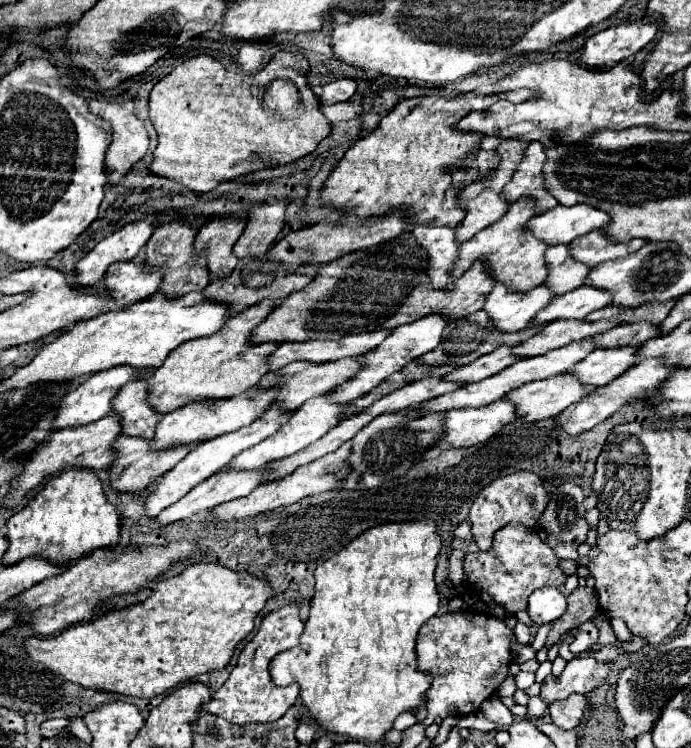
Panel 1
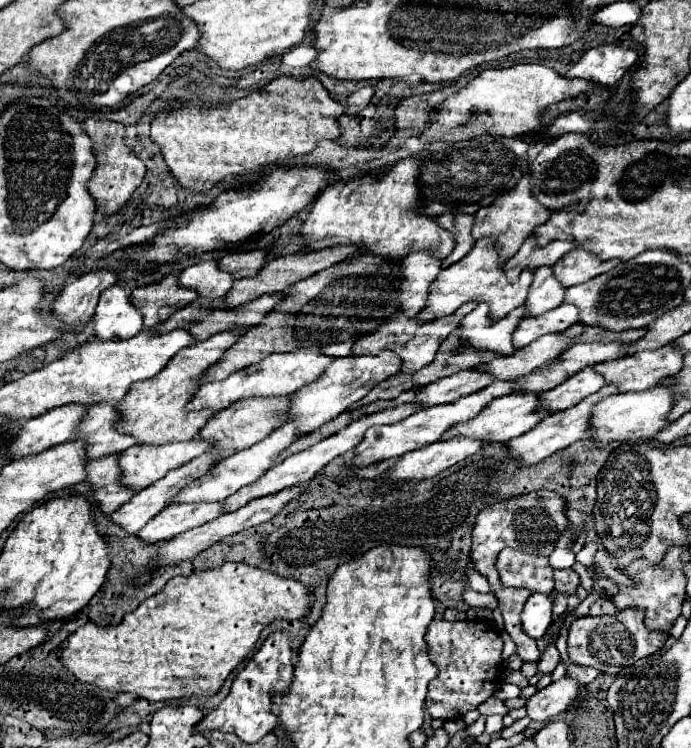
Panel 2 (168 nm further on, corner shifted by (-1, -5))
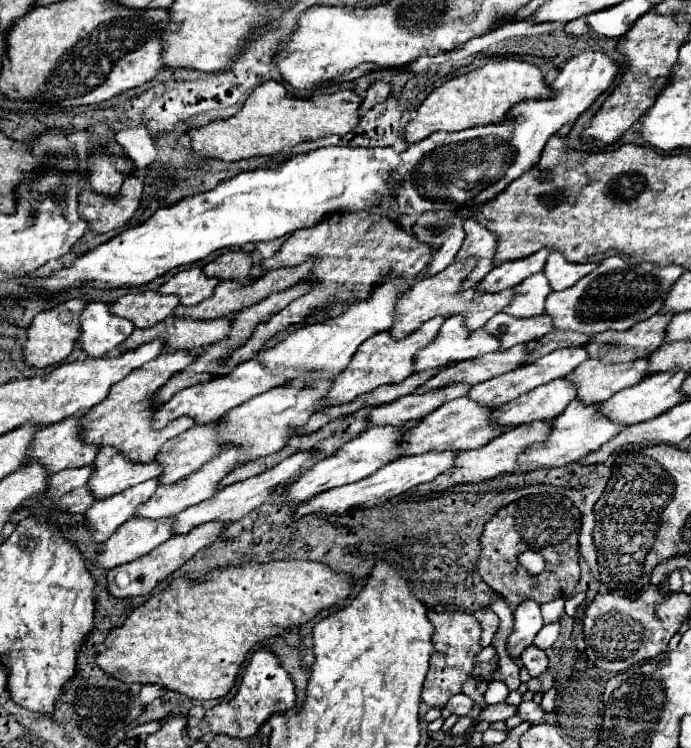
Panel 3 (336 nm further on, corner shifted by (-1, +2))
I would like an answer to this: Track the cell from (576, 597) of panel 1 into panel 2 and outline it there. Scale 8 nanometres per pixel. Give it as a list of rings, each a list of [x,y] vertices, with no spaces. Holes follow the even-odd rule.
[[[552,639],[552,641],[548,643],[548,647],[546,647],[546,651],[542,653],[542,659],[538,661],[538,673],[540,673],[540,675],[550,675],[550,673],[556,669],[558,661],[560,661],[560,653],[558,653],[556,643],[554,643],[554,639]]]

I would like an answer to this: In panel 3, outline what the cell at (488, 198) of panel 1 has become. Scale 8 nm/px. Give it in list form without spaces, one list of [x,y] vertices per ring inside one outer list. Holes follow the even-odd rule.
[[[430,210],[418,218],[418,222],[412,226],[412,232],[414,236],[422,238],[422,242],[434,246],[436,250],[428,266],[430,274],[436,274],[448,268],[454,262],[466,238],[462,228],[462,218],[456,212],[446,214],[446,212]]]

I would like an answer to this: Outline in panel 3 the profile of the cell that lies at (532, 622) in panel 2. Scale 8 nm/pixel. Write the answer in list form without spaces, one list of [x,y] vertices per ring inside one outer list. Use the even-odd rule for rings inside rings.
[[[526,600],[514,610],[514,632],[508,638],[508,654],[520,656],[526,646],[532,644],[534,636],[544,626],[540,604],[536,600]]]

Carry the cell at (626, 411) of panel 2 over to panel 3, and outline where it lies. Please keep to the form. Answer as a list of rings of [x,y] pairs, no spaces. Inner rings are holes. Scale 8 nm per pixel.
[[[574,400],[566,406],[566,410],[554,420],[554,434],[546,440],[546,446],[530,446],[528,454],[522,456],[522,472],[536,470],[536,468],[552,468],[552,466],[566,466],[570,462],[578,462],[584,456],[602,448],[608,440],[618,436],[626,426],[612,422],[600,410],[600,404],[586,404],[582,400]]]

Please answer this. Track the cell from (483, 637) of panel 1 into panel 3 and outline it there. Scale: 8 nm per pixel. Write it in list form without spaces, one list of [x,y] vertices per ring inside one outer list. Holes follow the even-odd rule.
[[[428,612],[428,620],[434,624],[432,644],[436,652],[430,660],[426,682],[422,688],[422,700],[430,708],[444,708],[454,694],[462,694],[464,682],[472,678],[472,670],[476,666],[474,660],[482,650],[482,628],[480,622],[468,612]]]

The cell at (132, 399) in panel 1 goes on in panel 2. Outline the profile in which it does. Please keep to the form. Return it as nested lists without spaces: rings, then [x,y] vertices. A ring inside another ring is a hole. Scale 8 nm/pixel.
[[[110,403],[92,405],[86,411],[86,421],[82,421],[80,429],[80,437],[90,441],[90,457],[86,459],[100,459],[104,455],[122,453],[136,443],[134,437],[120,435],[116,431],[118,419],[118,411]]]

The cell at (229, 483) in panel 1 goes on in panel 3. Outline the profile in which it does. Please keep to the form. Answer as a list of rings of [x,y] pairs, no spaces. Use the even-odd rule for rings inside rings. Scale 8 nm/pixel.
[[[130,518],[126,526],[120,526],[104,544],[100,544],[96,566],[110,570],[148,554],[158,544],[174,536],[172,524],[174,518]]]

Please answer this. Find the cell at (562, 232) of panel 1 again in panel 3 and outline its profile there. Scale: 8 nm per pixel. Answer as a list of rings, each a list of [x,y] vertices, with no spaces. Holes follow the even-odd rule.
[[[542,248],[536,254],[530,254],[526,258],[502,262],[490,274],[486,274],[486,278],[478,284],[478,288],[482,292],[500,292],[506,288],[514,288],[530,274],[536,274],[538,270],[542,270],[550,252],[552,252],[550,248]]]

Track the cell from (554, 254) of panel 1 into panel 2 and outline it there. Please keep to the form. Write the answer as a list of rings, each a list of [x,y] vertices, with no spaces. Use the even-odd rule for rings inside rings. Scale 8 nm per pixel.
[[[540,267],[534,271],[534,281],[526,299],[526,315],[536,317],[558,305],[562,305],[566,289],[556,281],[552,267]]]

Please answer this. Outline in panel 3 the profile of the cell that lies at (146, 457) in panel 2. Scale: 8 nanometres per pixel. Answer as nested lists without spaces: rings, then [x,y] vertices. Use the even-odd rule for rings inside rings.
[[[104,446],[98,452],[98,458],[94,460],[96,472],[92,480],[88,482],[92,494],[102,500],[108,496],[114,496],[130,486],[136,486],[140,482],[146,482],[150,478],[158,478],[164,470],[164,466],[158,460],[152,462],[134,462],[122,454],[122,450],[114,446]]]

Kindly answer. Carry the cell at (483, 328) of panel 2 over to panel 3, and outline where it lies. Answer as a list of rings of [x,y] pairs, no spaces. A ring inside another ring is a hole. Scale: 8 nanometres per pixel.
[[[456,314],[446,318],[438,332],[438,338],[430,346],[426,346],[426,350],[420,350],[414,360],[414,368],[416,372],[420,372],[460,360],[478,358],[482,354],[498,350],[500,344],[500,338],[490,334],[486,328],[474,332],[468,330],[464,324],[464,316]]]

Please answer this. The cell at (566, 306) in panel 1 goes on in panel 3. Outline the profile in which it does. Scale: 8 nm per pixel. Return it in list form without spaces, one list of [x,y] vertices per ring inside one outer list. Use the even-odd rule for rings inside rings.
[[[500,312],[488,320],[486,330],[490,330],[490,334],[502,340],[502,348],[510,348],[516,344],[526,344],[530,340],[542,338],[544,334],[554,330],[554,322],[548,314],[530,316],[530,318],[514,318]]]

